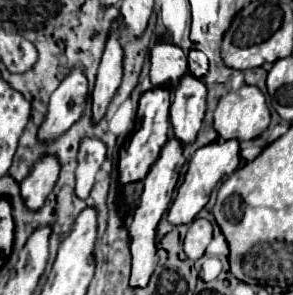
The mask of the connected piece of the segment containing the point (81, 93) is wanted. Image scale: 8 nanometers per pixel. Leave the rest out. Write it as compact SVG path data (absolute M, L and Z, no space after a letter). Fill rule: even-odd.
M72 68L70 74L50 96L50 106L44 124L38 130L40 140L52 140L64 134L76 120L80 120L88 98L88 80L84 70Z

